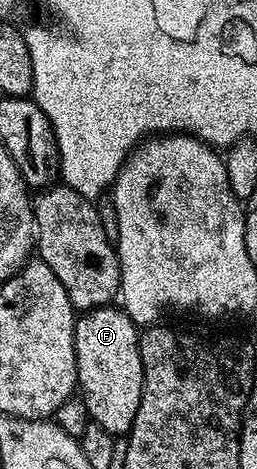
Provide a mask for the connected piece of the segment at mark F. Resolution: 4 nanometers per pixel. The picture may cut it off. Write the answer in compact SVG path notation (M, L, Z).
M115 304L80 313L75 320L75 372L78 393L92 422L96 422L114 436L130 434L137 408L141 404L143 365L139 351L140 333L140 327L135 325L135 321Z

